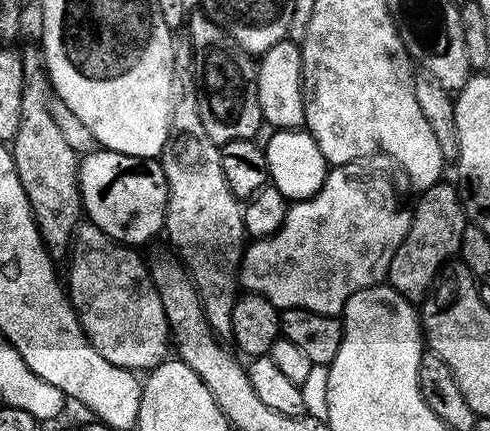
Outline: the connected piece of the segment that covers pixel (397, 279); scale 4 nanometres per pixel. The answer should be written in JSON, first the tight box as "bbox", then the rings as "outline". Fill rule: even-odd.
{"bbox":[388,182,468,298],"outline":[[[439,182],[421,189],[419,196],[422,197],[415,202],[410,212],[408,234],[404,234],[404,242],[400,242],[392,254],[388,283],[407,298],[425,297],[443,269],[458,256],[468,221],[457,187],[453,183],[446,183]]]}

